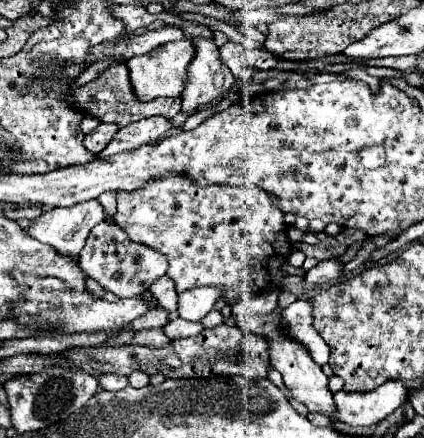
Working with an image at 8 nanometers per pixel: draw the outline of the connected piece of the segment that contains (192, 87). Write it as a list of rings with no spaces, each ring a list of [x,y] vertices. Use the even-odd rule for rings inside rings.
[[[195,36],[191,38],[191,44],[195,48],[195,56],[187,66],[185,90],[181,94],[181,112],[193,112],[221,98],[221,94],[227,92],[235,82],[213,38]]]

